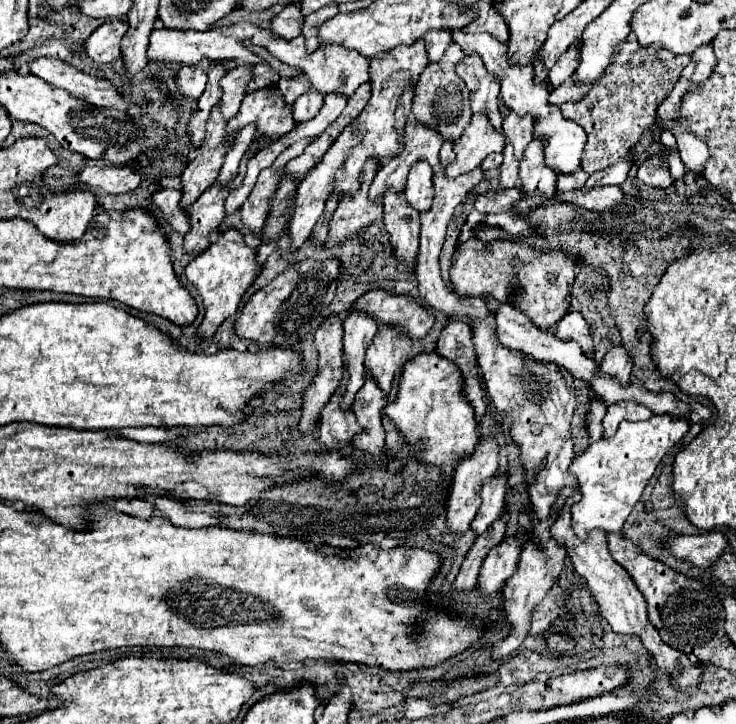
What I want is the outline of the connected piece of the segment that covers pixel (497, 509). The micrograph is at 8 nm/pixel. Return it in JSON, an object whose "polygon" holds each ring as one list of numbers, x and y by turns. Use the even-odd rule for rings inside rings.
{"polygon":[[496,473,494,477,486,479,482,487,482,505,472,523,472,529,478,535,486,533,486,529,490,529,490,525,502,515,506,487,508,487,508,477,504,473]]}

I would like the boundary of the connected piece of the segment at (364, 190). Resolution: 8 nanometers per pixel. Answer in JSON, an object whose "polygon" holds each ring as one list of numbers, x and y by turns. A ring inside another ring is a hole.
{"polygon":[[368,159,362,177,360,177,360,189,354,195,346,195,332,221,330,221,330,233,326,239,326,247,334,247,350,237,354,237,358,231,364,231,366,225,370,225,376,219,384,217,382,201,370,201,368,199,368,187,374,181,374,175,380,171,382,163,378,159]]}

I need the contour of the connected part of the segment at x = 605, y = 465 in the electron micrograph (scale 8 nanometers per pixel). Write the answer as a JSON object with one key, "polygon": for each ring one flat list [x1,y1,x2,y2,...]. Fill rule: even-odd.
{"polygon":[[664,413,664,415,652,415,648,421,638,421,638,423,622,421,614,437,600,439,598,443,590,443,590,447,582,455,578,455,570,465,570,471,576,475,576,479,580,483,580,493,582,493,580,503,572,505,574,533,580,539,586,539,592,529,602,529,606,533,610,533,610,531,618,533,624,527,634,505,640,501,640,497,642,497,650,477,654,475,658,463,662,461,662,457,688,433,688,429,690,429,690,423,686,417,672,417,672,415]]}

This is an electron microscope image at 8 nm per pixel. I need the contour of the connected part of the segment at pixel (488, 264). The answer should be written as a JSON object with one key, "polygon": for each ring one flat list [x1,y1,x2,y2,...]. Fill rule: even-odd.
{"polygon":[[494,239,490,243,484,243,482,249,460,245,454,265,450,267,450,279,458,295,460,293,468,297,492,295,502,303,508,303,510,299,514,307,530,315,530,319,534,319,538,327,550,329,556,321,560,321,568,313,570,293,576,277,574,269,576,259,562,249,538,251,528,243],[512,287,514,287,514,299,512,299]]}

